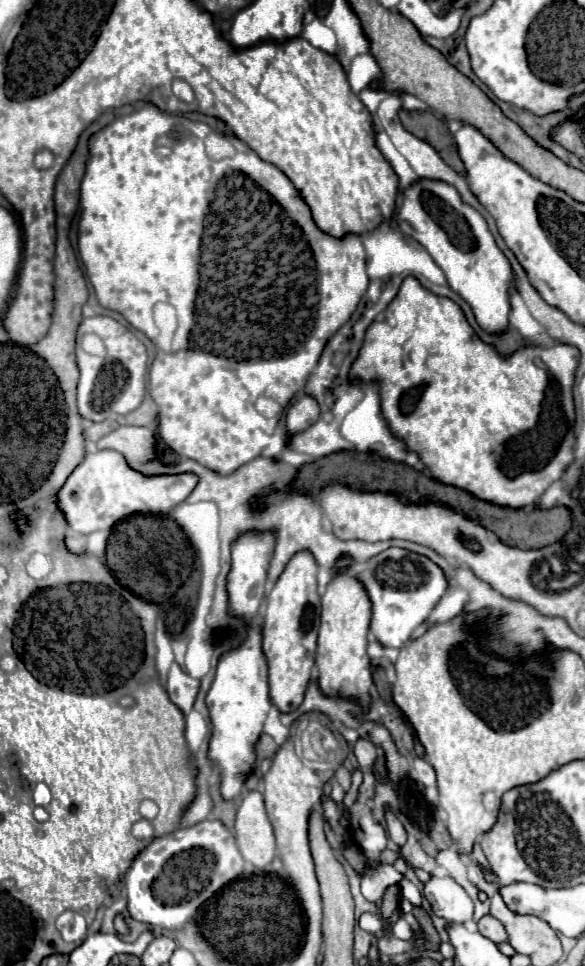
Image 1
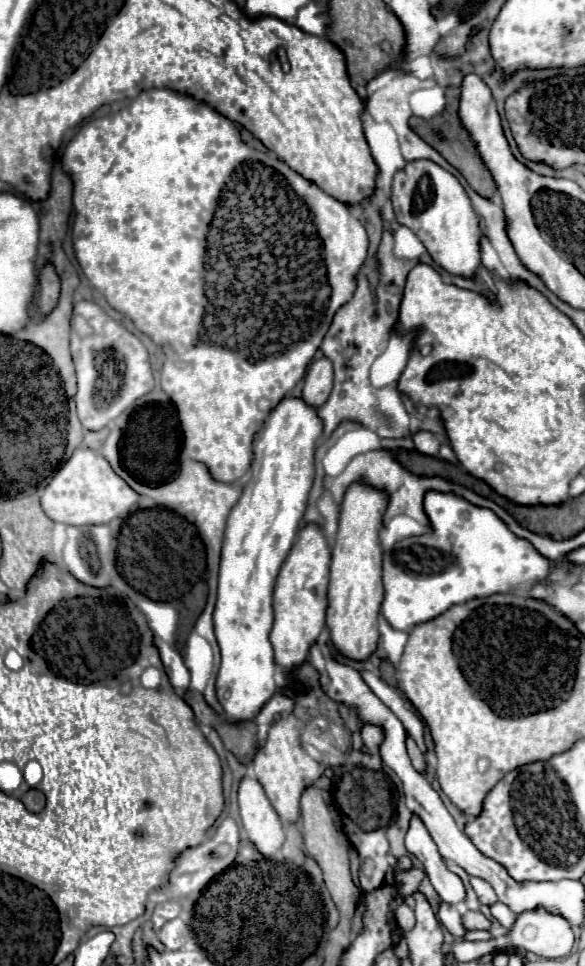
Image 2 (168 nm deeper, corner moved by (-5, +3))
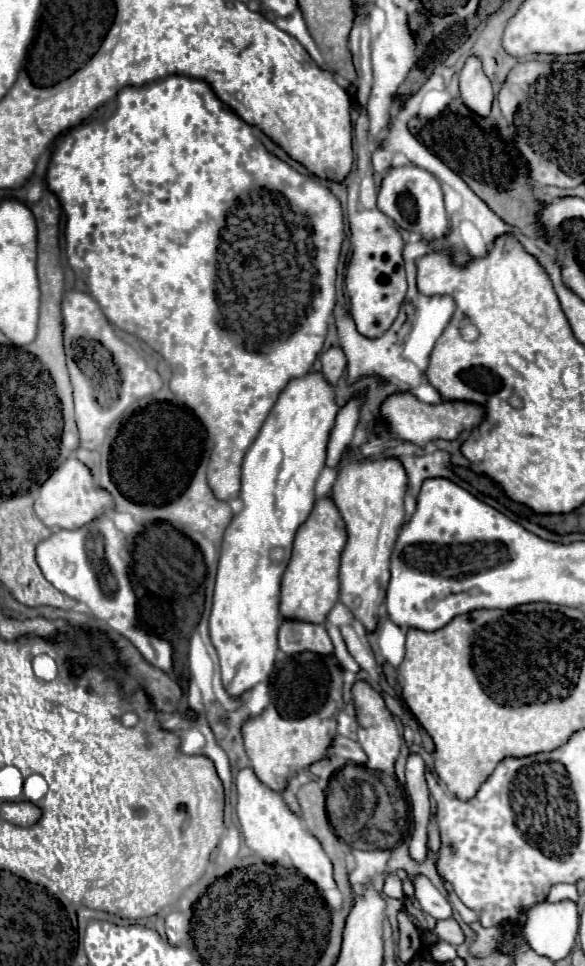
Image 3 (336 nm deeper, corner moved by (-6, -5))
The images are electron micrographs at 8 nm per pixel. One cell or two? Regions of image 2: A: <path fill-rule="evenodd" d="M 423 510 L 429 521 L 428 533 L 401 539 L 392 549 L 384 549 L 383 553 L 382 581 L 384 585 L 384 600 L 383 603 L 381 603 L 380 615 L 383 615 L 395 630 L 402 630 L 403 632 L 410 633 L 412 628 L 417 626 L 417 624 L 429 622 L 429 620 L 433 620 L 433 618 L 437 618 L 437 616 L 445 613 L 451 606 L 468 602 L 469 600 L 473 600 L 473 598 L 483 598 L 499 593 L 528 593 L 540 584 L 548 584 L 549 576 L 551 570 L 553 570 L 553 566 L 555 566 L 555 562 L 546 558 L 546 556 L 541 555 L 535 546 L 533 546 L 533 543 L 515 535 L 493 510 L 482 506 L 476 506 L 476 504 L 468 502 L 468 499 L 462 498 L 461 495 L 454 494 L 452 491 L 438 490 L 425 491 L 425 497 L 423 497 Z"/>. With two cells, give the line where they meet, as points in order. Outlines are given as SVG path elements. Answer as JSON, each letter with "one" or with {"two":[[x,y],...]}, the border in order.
{"A":"one"}

